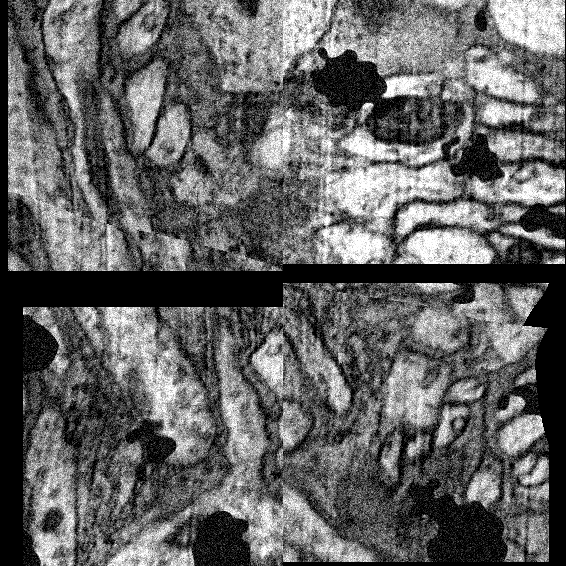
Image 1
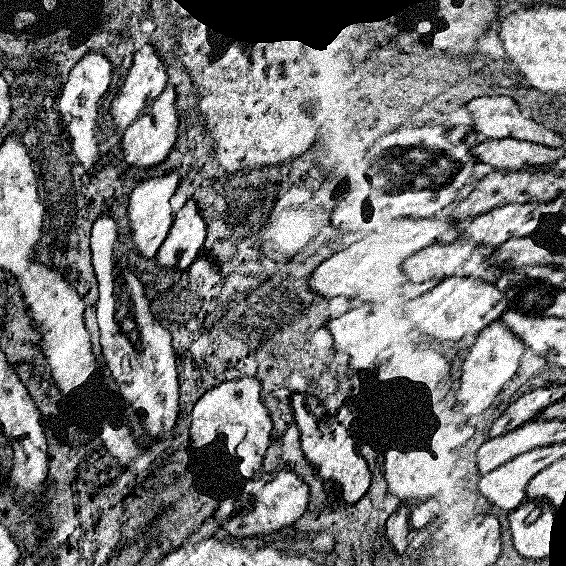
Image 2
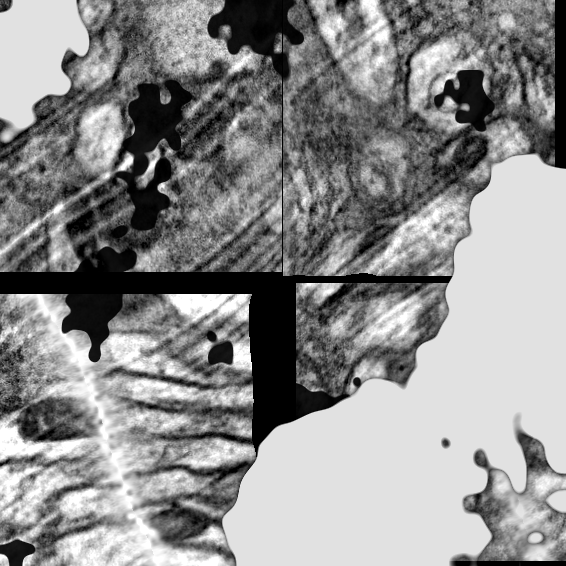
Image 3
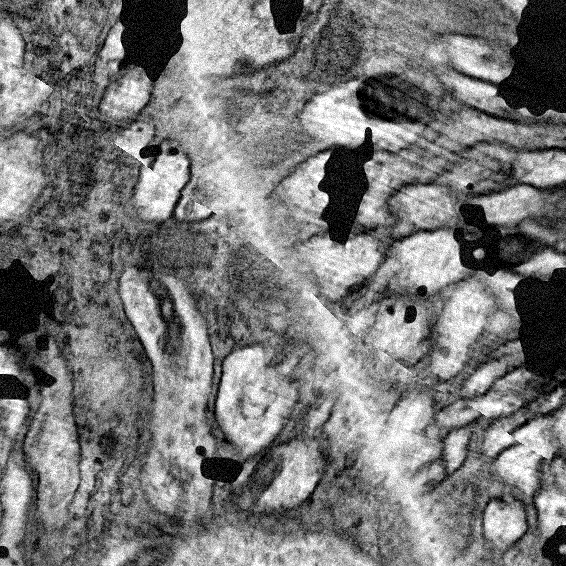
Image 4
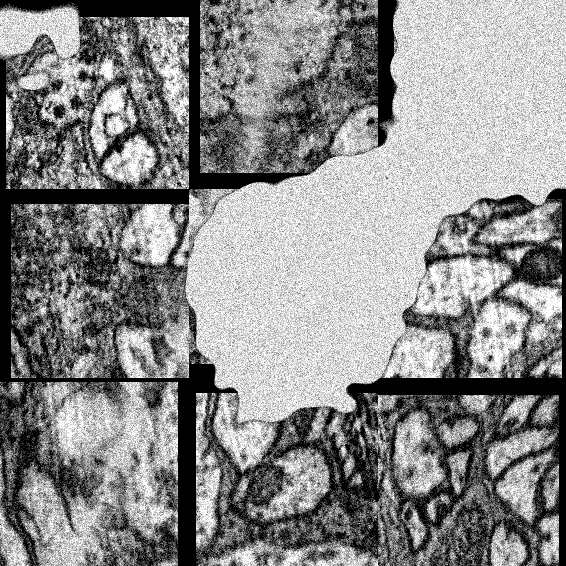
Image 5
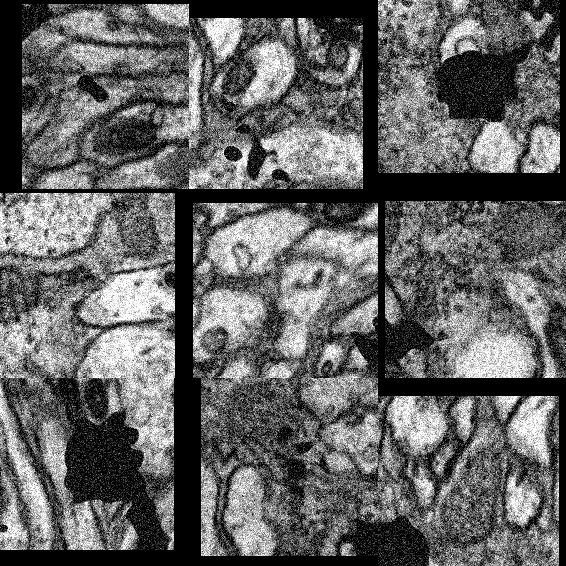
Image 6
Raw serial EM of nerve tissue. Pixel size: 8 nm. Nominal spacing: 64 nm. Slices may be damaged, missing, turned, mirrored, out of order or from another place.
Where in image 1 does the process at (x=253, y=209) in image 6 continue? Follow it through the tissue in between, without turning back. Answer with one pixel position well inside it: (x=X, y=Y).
(x=479, y=217)

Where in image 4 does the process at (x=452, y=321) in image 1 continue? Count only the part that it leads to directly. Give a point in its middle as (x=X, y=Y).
(x=401, y=331)

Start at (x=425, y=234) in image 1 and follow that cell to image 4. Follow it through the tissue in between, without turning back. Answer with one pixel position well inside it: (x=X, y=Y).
(x=429, y=262)

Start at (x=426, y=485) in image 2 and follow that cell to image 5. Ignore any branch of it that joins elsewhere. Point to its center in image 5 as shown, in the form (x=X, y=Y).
(x=418, y=467)

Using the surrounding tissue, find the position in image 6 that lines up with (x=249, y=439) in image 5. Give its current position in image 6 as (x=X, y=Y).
(x=228, y=26)

